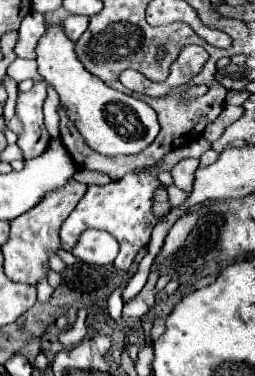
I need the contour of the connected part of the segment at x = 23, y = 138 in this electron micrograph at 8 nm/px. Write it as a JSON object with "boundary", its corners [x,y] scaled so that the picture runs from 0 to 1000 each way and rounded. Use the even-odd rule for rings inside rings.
{"boundary":[[[141,221],[110,247],[71,247],[63,311],[86,327],[86,354],[71,359],[71,391],[94,402],[94,423],[149,418],[188,391],[196,359],[188,359],[188,348],[173,338],[173,322],[165,322],[165,274],[173,274],[173,263],[180,263],[180,221]]]}

